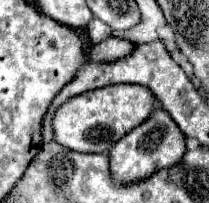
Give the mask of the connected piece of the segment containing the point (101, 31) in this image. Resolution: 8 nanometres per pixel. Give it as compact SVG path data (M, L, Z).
M92 18L92 20L90 20L90 24L88 24L88 36L90 36L92 44L98 44L98 42L102 42L102 40L110 38L110 36L112 36L112 30L110 30L110 28L108 28L108 24L104 24L102 20Z

